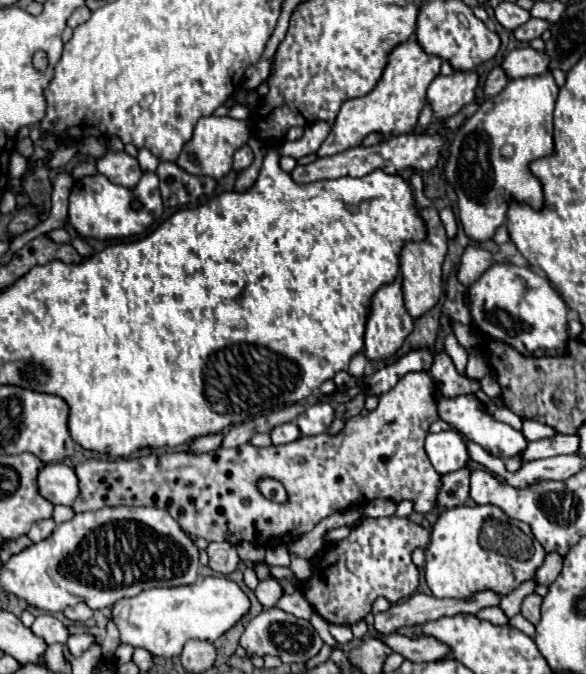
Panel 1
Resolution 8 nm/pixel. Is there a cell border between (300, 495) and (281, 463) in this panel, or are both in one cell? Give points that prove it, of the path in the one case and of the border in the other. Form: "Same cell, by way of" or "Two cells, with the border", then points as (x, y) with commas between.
Same cell, by way of (297, 489)

